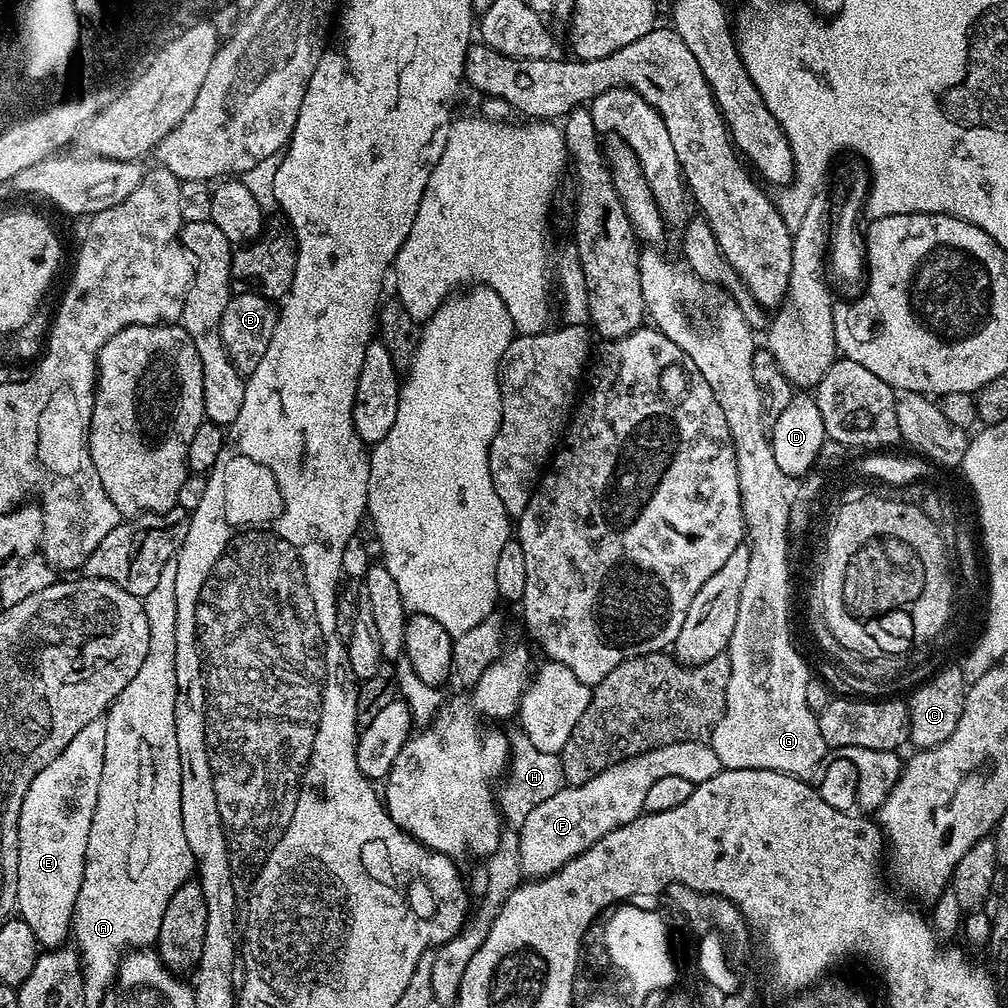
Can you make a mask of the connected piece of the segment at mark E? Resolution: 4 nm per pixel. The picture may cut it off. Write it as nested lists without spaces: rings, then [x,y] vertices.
[[[99,716],[87,726],[82,726],[66,749],[40,771],[30,784],[19,814],[19,864],[18,894],[16,907],[19,917],[34,931],[41,947],[51,950],[61,947],[71,933],[72,916],[76,909],[78,890],[81,889],[85,872],[86,845],[89,841],[90,825],[97,806],[98,785],[105,762],[107,717]]]

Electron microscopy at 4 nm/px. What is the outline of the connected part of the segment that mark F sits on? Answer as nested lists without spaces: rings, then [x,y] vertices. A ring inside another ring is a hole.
[[[687,740],[618,762],[590,778],[590,782],[562,787],[546,802],[534,807],[518,827],[521,873],[528,878],[553,876],[559,868],[568,867],[578,854],[590,850],[594,842],[606,838],[610,830],[637,820],[644,812],[646,794],[654,782],[662,778],[686,778],[695,786],[714,778],[720,771],[722,765],[711,743]]]

